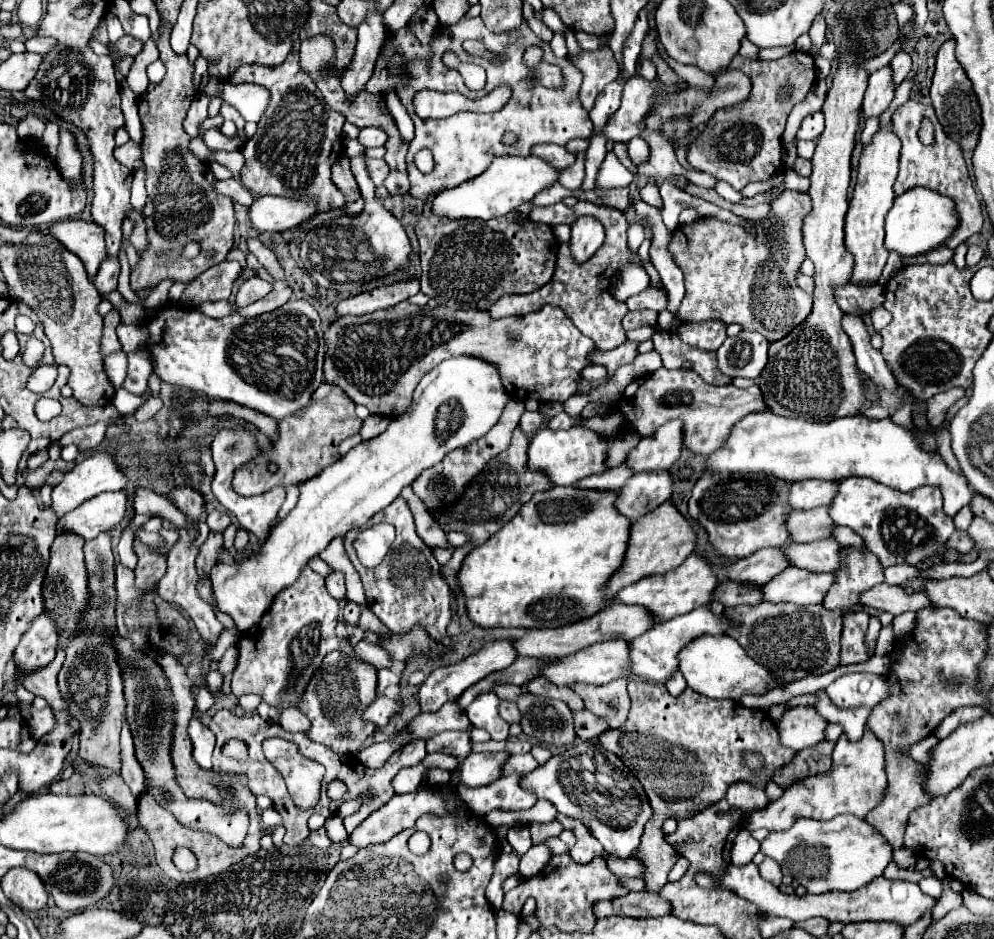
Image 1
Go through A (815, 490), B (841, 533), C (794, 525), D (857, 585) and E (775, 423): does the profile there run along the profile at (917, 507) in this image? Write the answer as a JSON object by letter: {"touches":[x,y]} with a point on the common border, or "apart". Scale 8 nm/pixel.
{"A":{"touches":[836,494]},"B":{"touches":[854,532]},"C":{"touches":[831,517]},"D":{"touches":[875,557]},"E":{"touches":[901,491]}}

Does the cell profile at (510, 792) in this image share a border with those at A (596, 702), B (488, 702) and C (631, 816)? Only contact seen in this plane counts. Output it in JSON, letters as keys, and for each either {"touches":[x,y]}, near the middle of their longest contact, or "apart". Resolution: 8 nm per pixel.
{"A":"apart","B":"apart","C":{"touches":[528,789]}}

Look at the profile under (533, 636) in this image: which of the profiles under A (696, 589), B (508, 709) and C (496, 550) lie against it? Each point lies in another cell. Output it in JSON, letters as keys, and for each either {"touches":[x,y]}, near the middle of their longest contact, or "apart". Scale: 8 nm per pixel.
{"A":{"touches":[638,604]},"B":"apart","C":{"touches":[572,622]}}

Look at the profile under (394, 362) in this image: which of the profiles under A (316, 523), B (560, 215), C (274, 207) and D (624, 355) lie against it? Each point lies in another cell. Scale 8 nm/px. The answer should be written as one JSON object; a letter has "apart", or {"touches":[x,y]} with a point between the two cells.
{"A":{"touches":[450,358]},"B":{"touches":[540,310]},"C":"apart","D":{"touches":[590,358]}}

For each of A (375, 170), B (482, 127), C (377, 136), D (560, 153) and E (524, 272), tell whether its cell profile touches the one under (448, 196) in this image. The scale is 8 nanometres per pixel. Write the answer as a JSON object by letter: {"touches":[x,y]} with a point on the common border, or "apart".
{"A":"apart","B":{"touches":[484,170]},"C":"apart","D":{"touches":[547,161]},"E":{"touches":[466,217]}}

